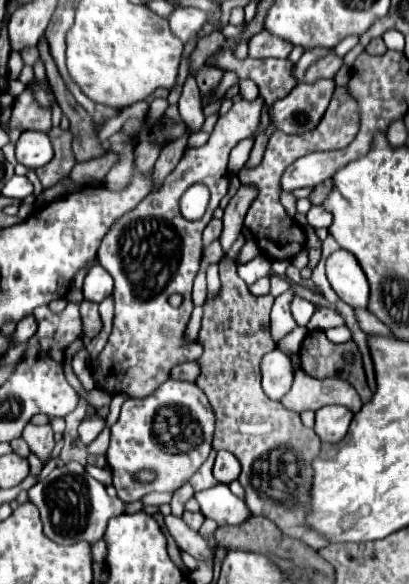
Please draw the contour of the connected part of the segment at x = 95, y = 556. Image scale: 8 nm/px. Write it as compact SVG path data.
M103 539L91 546L91 555L94 563L104 563L107 555L107 546Z

